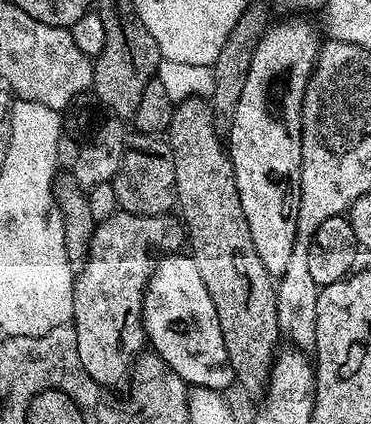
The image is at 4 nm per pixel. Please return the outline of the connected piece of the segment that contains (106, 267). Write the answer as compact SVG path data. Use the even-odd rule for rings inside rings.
M117 210L109 218L98 221L89 246L87 261L78 269L73 290L73 346L83 356L88 372L98 377L104 385L122 380L129 367L135 366L147 344L147 331L143 328L143 294L151 277L153 259L147 251L160 248L160 253L175 254L185 244L185 228L174 215L138 216Z

